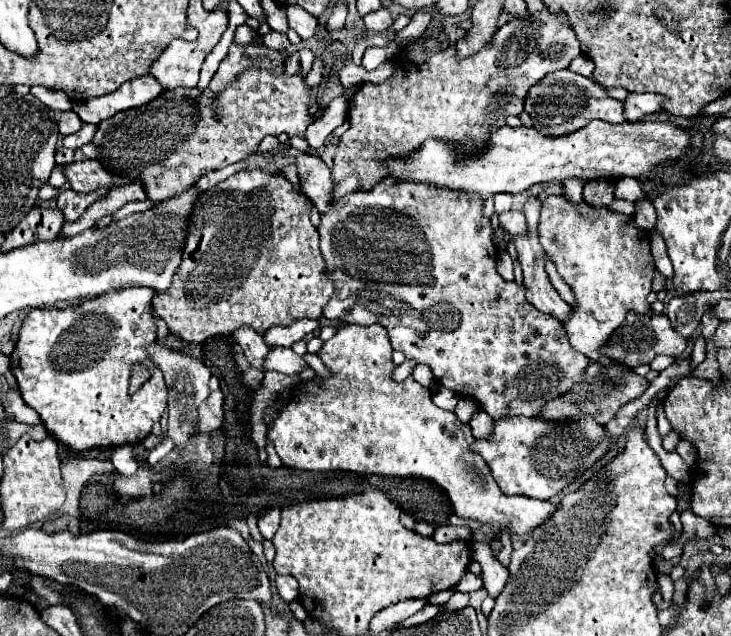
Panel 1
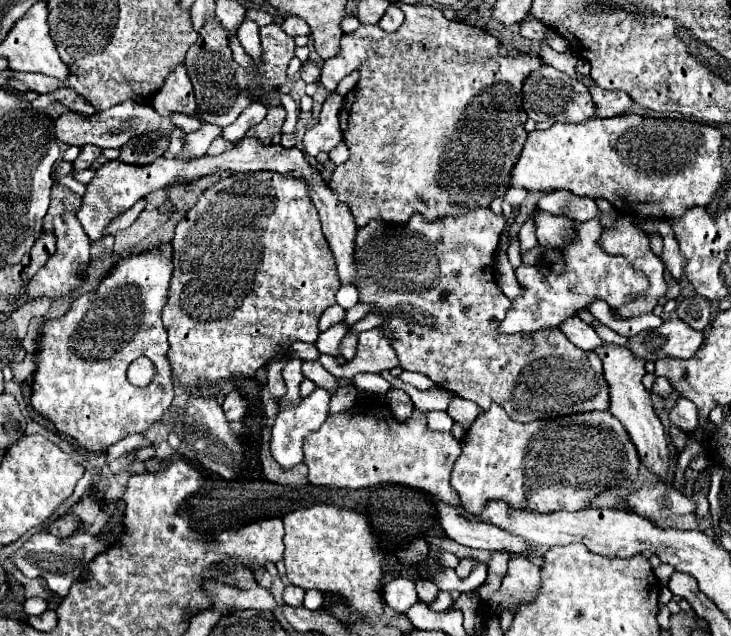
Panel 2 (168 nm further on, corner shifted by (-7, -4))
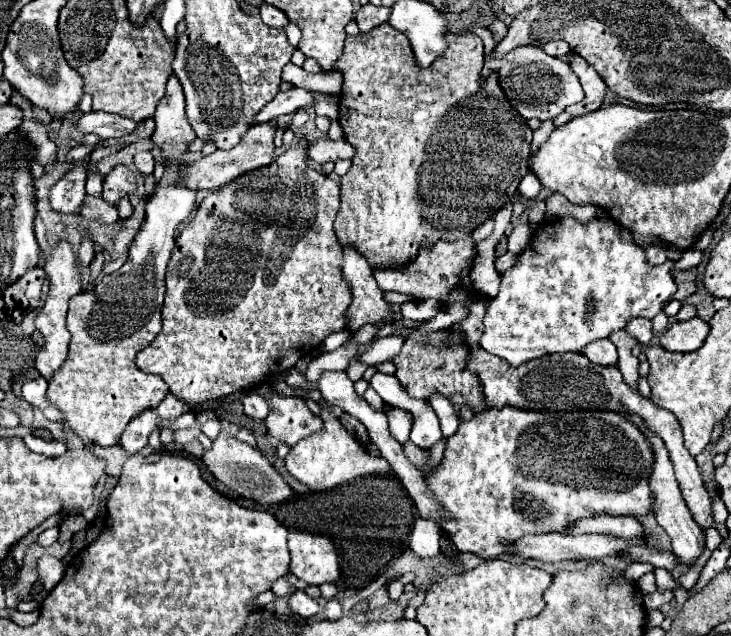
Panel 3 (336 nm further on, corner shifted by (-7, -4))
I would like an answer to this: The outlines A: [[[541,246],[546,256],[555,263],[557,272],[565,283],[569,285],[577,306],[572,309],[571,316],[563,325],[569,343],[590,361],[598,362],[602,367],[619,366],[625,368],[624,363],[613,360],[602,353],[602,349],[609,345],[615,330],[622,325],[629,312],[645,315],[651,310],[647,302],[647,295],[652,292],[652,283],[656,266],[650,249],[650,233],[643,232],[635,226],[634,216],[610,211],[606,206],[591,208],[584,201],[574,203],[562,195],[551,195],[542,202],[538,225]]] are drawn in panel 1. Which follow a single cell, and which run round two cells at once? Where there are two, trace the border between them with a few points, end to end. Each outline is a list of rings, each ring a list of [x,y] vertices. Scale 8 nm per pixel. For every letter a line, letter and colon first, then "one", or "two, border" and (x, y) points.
A: one

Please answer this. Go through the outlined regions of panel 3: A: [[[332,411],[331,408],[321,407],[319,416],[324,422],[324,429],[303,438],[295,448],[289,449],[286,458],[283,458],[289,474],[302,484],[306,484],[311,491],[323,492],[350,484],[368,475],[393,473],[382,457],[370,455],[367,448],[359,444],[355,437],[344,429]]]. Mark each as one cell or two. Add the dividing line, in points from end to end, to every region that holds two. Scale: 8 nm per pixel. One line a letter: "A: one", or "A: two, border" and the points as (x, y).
A: one

